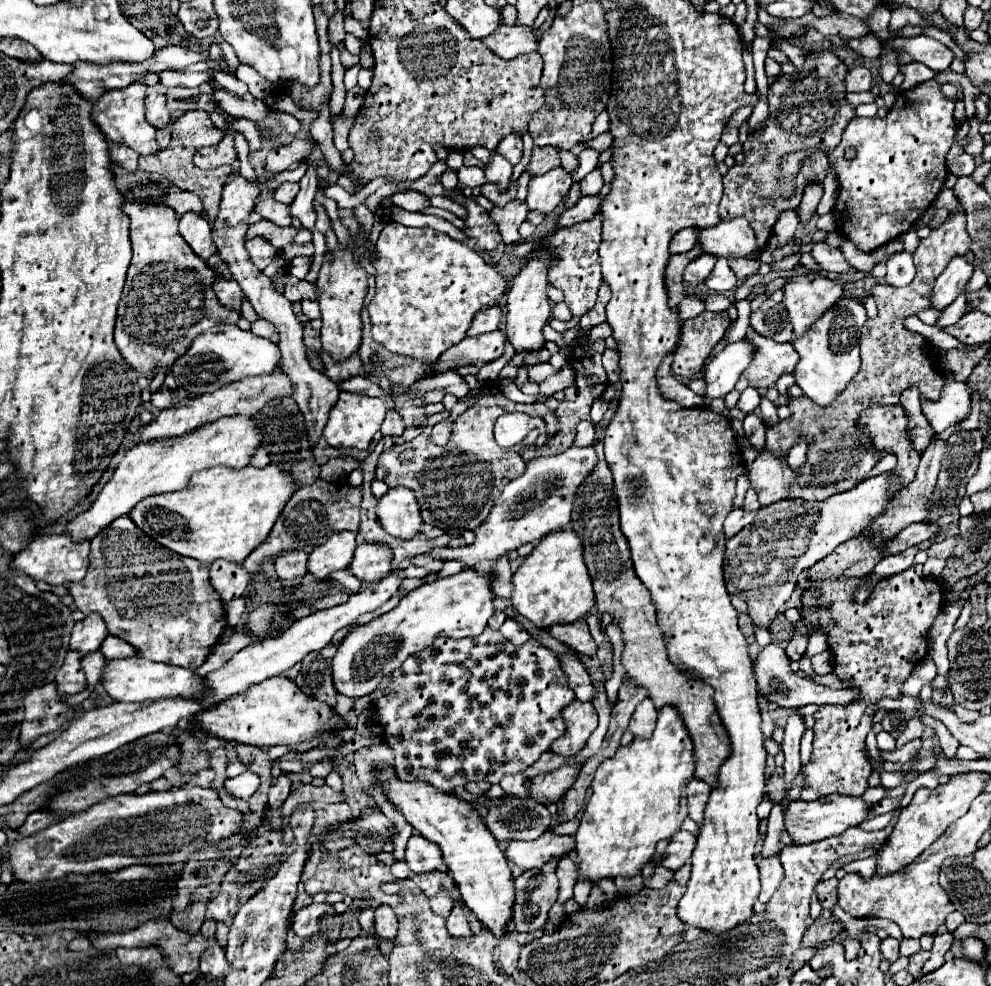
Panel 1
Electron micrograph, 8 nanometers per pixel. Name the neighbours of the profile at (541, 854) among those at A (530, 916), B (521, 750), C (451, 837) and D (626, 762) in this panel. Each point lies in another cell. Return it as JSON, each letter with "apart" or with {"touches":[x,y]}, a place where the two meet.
{"A":{"touches":[541,864]},"B":"apart","C":{"touches":[506,856]},"D":{"touches":[575,842]}}

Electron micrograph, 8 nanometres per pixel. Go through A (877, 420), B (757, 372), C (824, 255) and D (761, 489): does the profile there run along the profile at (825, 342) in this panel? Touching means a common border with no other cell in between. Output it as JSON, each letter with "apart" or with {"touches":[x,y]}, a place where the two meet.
{"A":"apart","B":{"touches":[798,356]},"C":"apart","D":{"touches":[852,377]}}

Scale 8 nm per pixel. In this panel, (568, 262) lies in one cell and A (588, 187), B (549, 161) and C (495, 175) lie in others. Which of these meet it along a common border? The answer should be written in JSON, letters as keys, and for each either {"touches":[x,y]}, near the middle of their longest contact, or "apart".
{"A":"apart","B":"apart","C":"apart"}

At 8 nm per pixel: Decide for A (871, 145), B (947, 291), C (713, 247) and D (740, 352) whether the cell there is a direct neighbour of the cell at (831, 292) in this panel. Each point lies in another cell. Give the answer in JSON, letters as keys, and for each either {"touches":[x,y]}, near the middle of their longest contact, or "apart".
{"A":"apart","B":"apart","C":"apart","D":"apart"}

